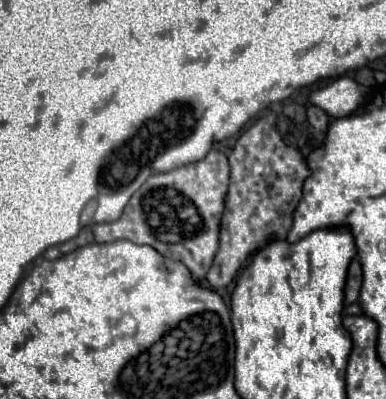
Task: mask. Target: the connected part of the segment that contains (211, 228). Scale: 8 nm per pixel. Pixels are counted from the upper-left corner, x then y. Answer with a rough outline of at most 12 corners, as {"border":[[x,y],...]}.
{"border":[[227,157],[153,173],[95,241],[127,239],[201,281],[219,247]]}

